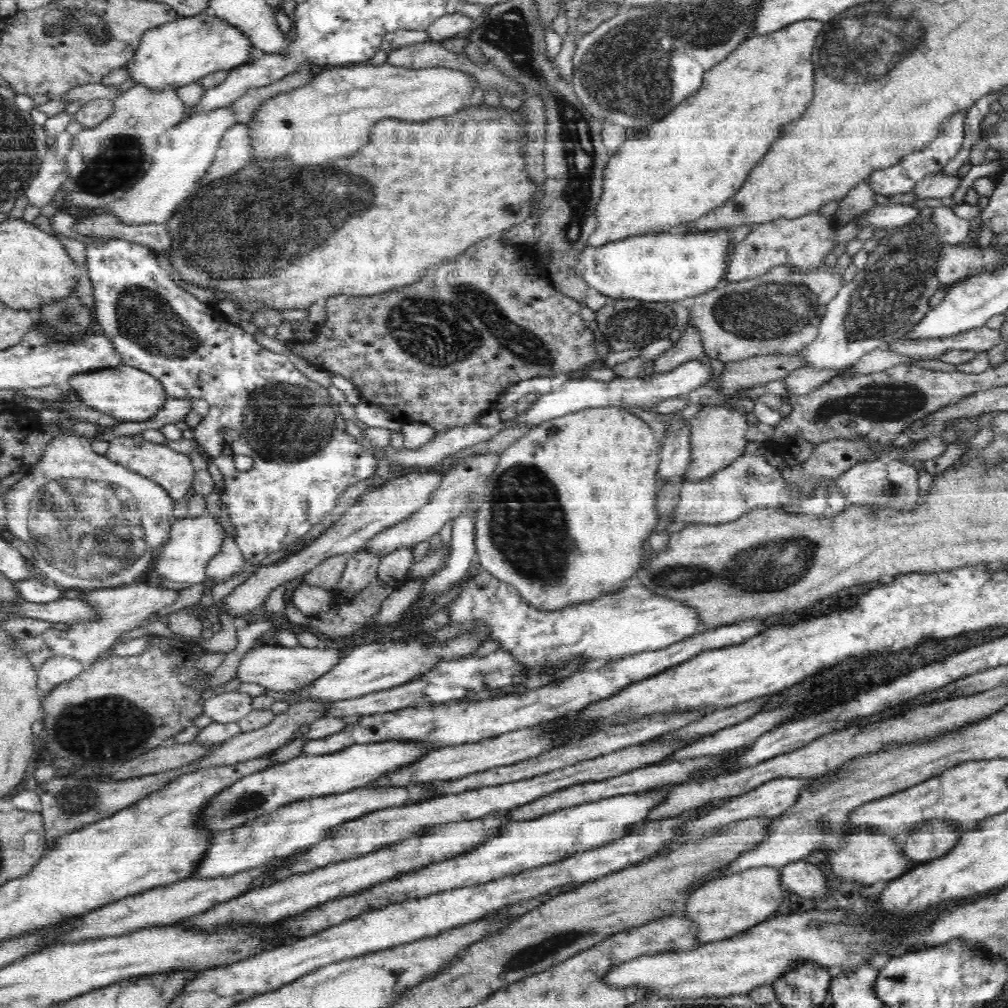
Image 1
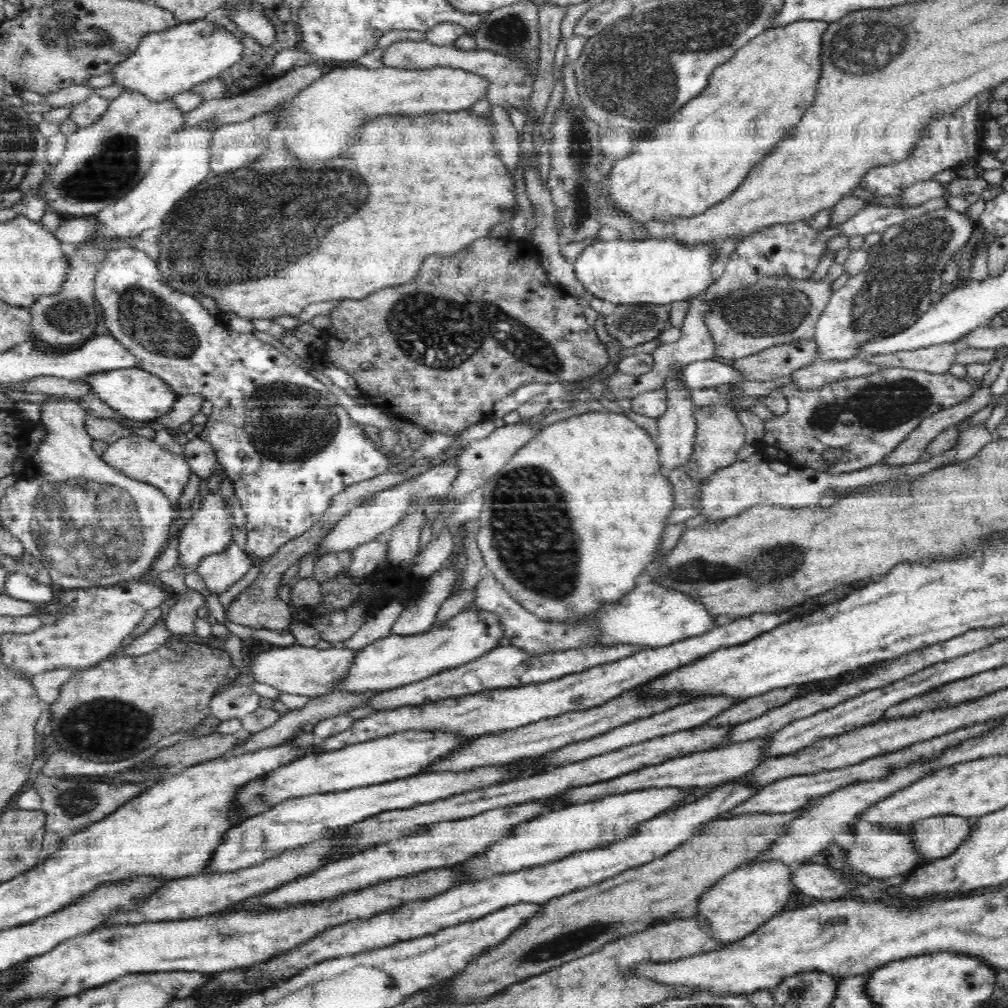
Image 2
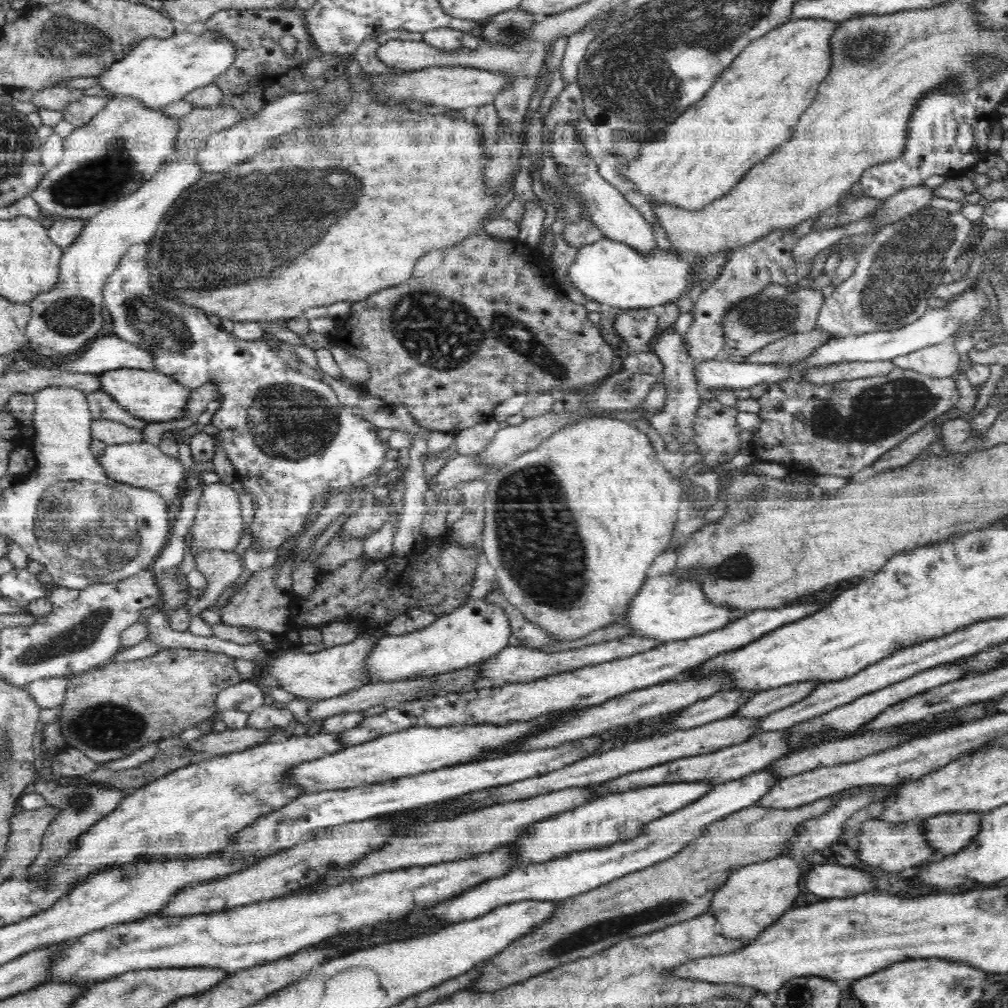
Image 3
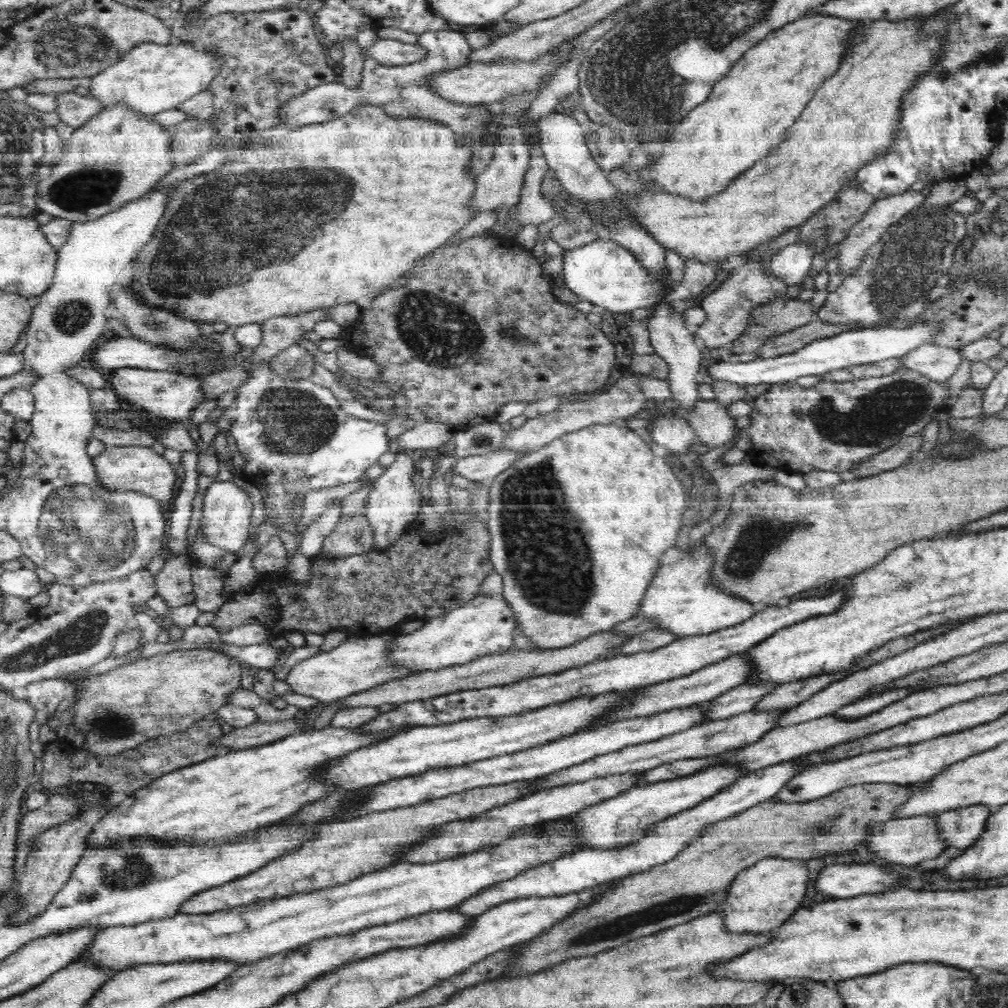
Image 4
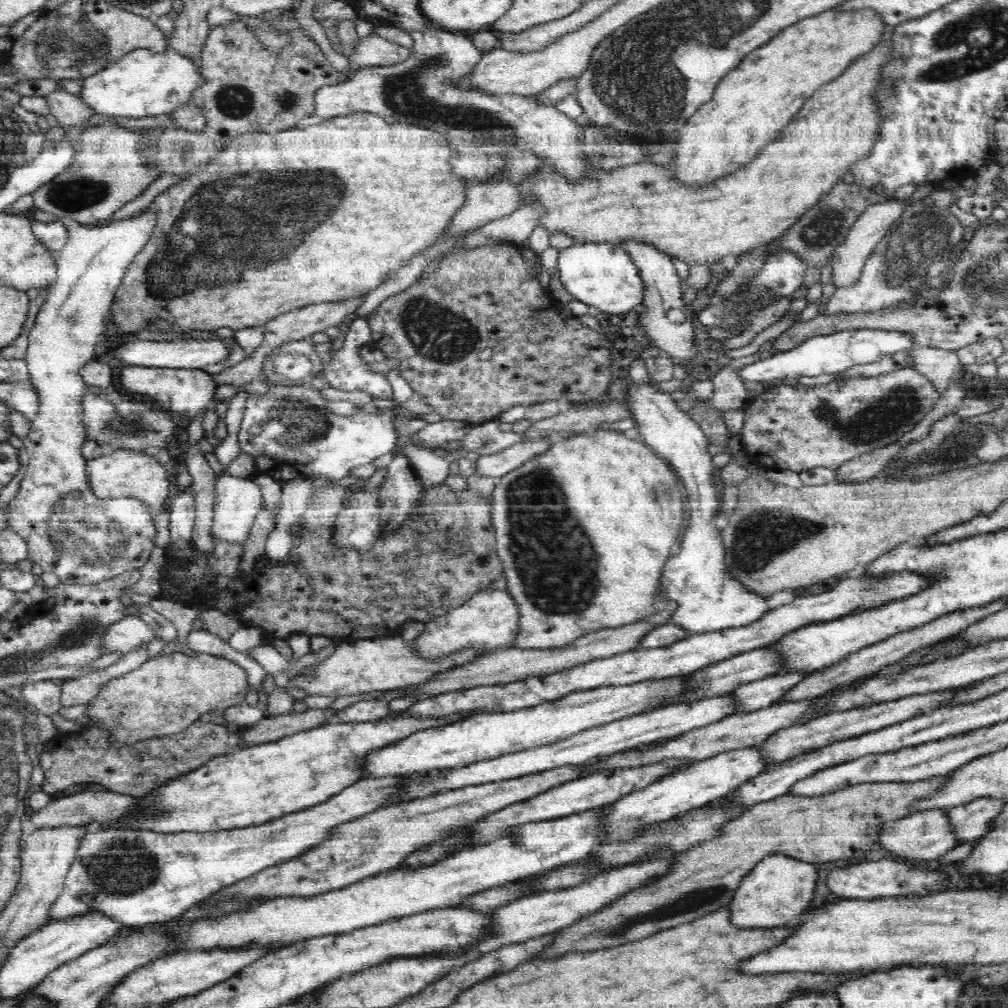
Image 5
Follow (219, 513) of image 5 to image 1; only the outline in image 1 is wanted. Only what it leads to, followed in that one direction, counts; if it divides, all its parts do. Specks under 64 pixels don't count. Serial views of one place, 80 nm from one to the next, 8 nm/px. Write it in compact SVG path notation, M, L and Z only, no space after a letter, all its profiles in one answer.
M210 514L177 519L172 525L169 540L161 546L160 555L151 567L149 573L151 577L166 578L172 582L186 582L190 585L204 583L207 579L206 566L222 546L224 532L220 528L222 526Z

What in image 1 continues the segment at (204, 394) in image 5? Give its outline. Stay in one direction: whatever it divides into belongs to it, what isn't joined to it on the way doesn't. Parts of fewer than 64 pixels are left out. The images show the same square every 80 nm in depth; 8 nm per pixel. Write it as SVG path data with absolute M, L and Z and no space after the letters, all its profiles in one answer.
M125 364L114 366L113 369L78 374L70 379L69 383L72 391L76 393L76 401L118 421L144 422L160 413L169 400L165 387L153 375Z

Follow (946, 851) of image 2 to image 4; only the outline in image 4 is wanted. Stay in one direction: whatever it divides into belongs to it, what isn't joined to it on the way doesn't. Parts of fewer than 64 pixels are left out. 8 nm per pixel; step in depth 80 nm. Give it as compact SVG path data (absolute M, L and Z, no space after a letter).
M982 806L963 807L960 809L937 813L938 835L948 843L950 848L967 849L985 832L993 808Z

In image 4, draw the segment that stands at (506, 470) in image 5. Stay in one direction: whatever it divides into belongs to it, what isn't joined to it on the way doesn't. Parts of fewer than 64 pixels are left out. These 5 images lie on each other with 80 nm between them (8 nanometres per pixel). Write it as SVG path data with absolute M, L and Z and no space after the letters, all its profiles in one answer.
M496 450L480 456L456 458L456 463L448 471L447 479L460 476L474 482L493 480L498 474L514 466L514 462L528 452Z

